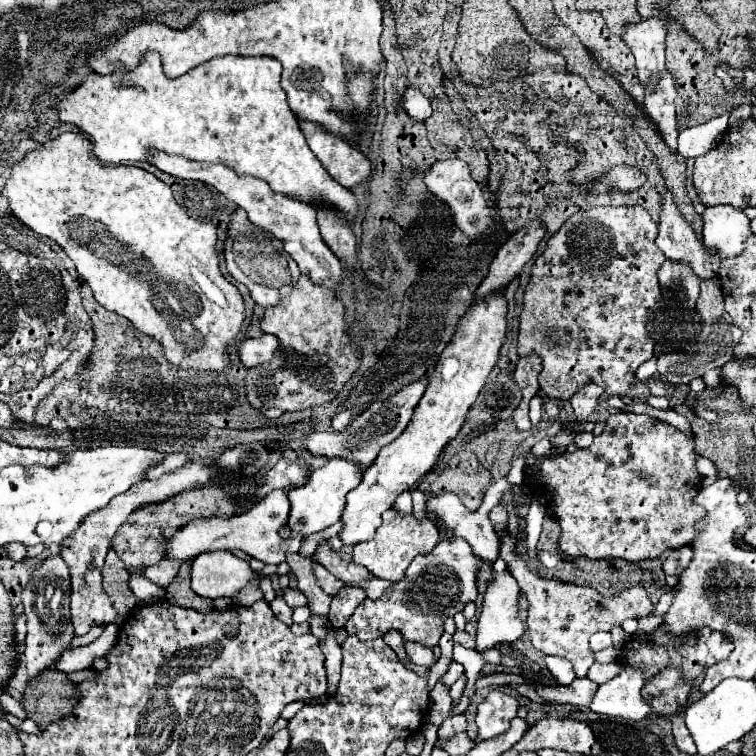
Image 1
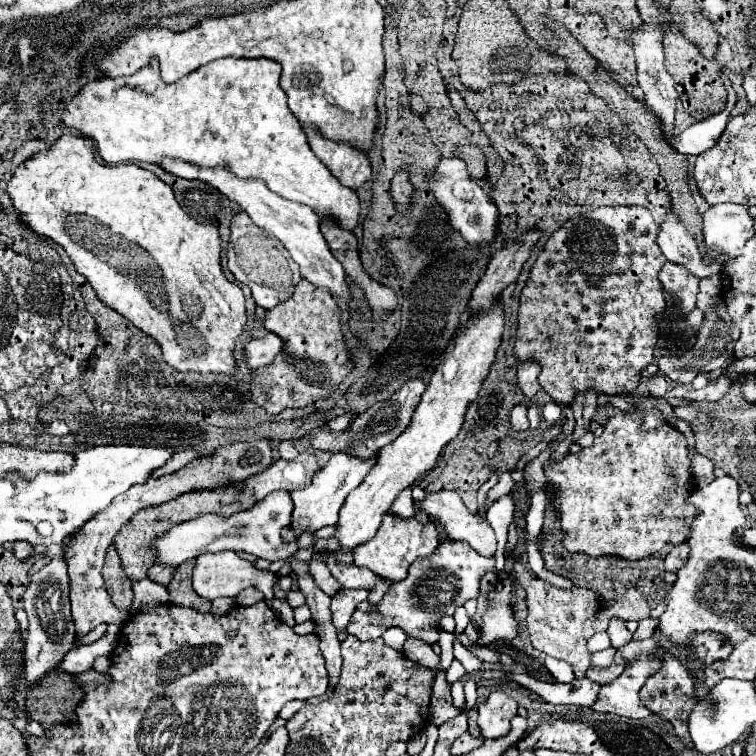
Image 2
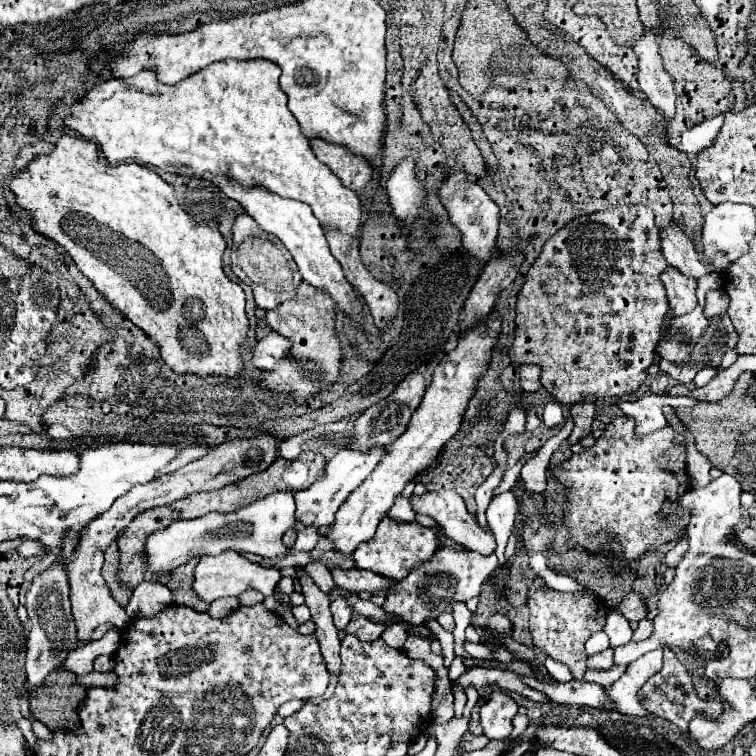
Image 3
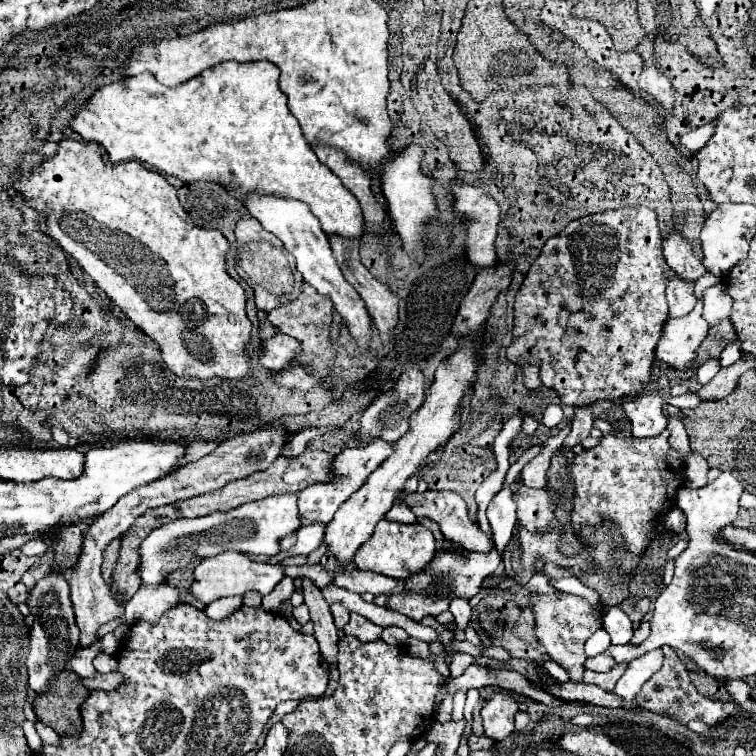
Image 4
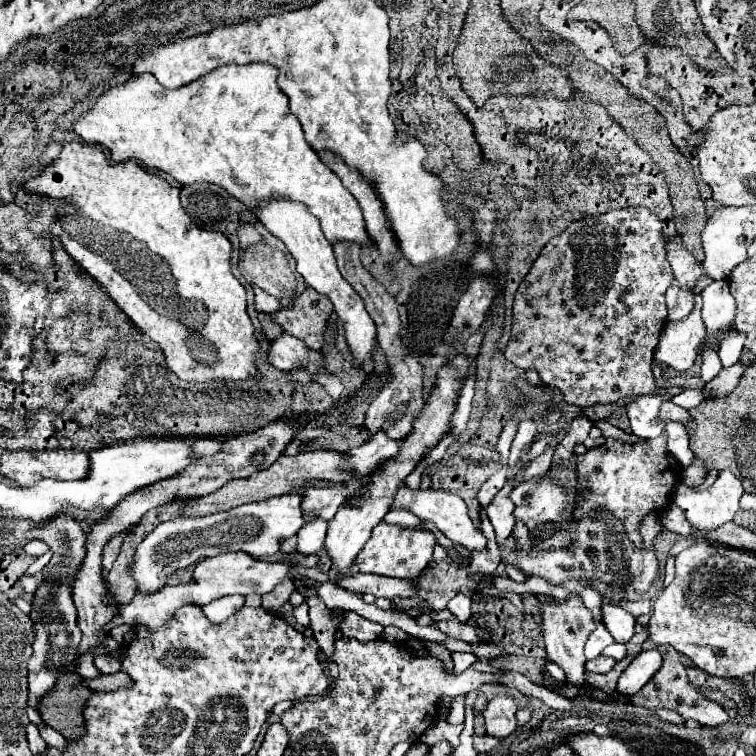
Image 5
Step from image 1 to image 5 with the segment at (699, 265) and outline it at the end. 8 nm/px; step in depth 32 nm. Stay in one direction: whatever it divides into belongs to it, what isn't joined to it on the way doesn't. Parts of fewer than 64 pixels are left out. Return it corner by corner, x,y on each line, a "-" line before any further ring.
680,240
668,242
666,250
668,250
668,262
672,266
674,278
680,282
682,288
692,288
702,274
702,266
692,258
692,254
684,248

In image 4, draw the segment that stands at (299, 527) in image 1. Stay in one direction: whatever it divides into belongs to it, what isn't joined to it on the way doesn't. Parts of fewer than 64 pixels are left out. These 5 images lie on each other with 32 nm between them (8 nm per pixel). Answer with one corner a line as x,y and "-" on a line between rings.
376,438
372,444
366,446
358,446
358,448
344,448
338,456
336,456
336,464
334,464
334,480
330,482
318,482
312,484
308,488
304,488
302,492
298,492
298,500
300,500
300,516
304,520
304,524
312,524
312,522
324,522
328,524
334,518
334,512
338,510
338,506
342,502
346,502
370,476
370,472
374,468
378,468
378,464
382,464
390,454
394,452
394,442
386,442
382,438

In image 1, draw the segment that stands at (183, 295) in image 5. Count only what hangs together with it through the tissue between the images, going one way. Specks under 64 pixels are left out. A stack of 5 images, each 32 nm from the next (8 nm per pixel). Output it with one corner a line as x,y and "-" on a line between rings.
64,132
60,134
56,140
44,144
44,148
28,152
24,160
20,160
14,168
12,168
12,176
8,178
4,190
4,196
8,196
10,200
10,210
14,212
14,216
28,226
30,230
34,230
40,236
52,238
54,242
58,242
64,252
72,258
72,262
76,264
78,274
88,282
88,286
94,292
94,298
108,310
128,318
140,332
152,336
154,340
158,340
164,348
164,356
166,360
182,370
202,370
202,372
226,372
230,370
230,354
228,348
234,344
234,340
240,334
240,328
244,324
244,300
240,290
230,284
222,272
220,272
220,252
218,252
218,230
214,224
200,224
196,220
192,220
184,208
174,200
174,194
170,190
168,184
164,184
162,180
158,180
154,174
140,170
136,166
106,166
100,160
96,160
96,156
92,156
92,146
90,140
86,136
82,136
80,132

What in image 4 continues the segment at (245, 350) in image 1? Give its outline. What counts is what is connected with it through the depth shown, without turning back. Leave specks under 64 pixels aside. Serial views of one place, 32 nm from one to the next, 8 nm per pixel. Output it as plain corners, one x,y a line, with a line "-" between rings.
276,334
270,340
264,340
262,352
260,352
260,364
264,364
270,370
286,368
296,360
300,354
300,342
286,334

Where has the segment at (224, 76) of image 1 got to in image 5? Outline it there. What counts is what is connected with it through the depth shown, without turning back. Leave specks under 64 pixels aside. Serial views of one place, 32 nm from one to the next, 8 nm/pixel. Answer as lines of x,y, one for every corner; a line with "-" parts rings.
228,64
224,68
216,68
216,72
204,76
204,80
196,80
196,84
168,90
162,88
152,74
140,74
122,86
106,90
98,98
96,106
74,124
74,132
88,144
108,148
114,162
136,160
150,170
170,174
182,186
200,182
218,184
238,198
248,210
254,210
258,204
276,194
284,194
288,200
308,206
308,212
318,218
330,244
354,242
362,248
372,248
374,242
366,232
356,198
340,184
340,178
328,170
306,142
300,122
288,108
288,98
276,86
276,76
278,72
268,64

